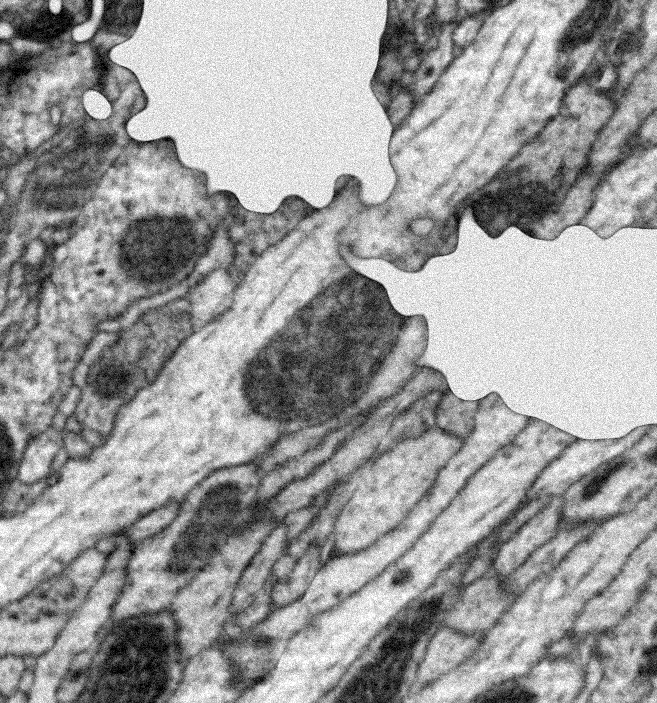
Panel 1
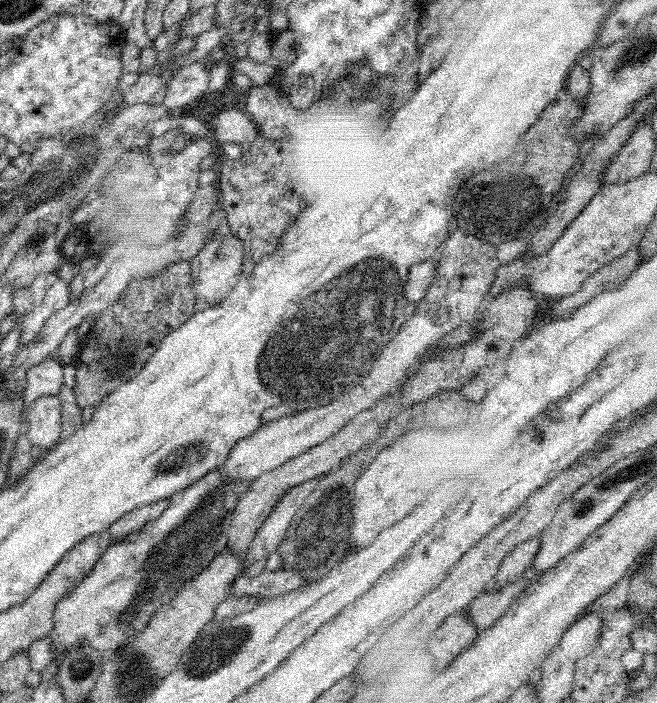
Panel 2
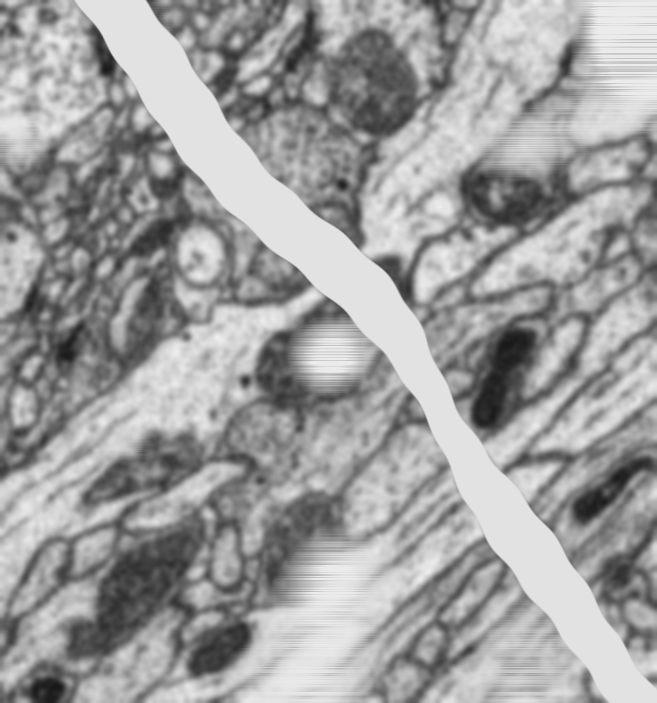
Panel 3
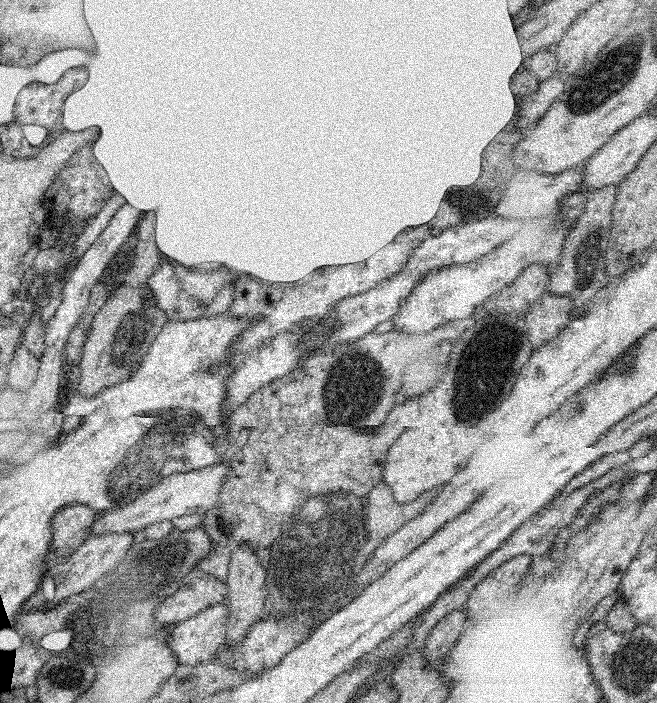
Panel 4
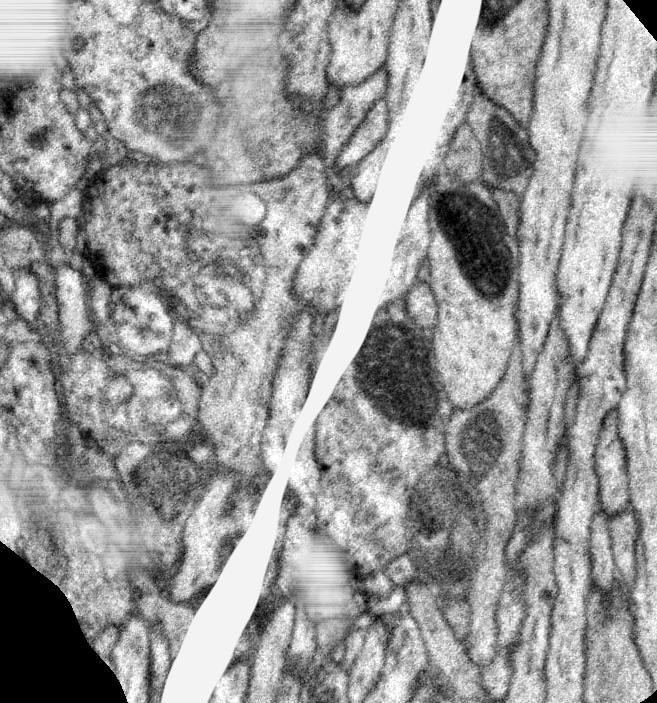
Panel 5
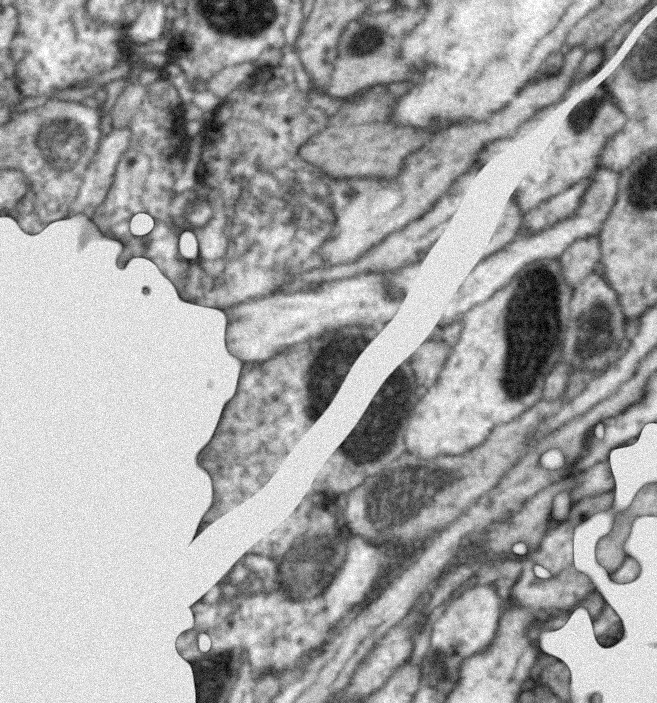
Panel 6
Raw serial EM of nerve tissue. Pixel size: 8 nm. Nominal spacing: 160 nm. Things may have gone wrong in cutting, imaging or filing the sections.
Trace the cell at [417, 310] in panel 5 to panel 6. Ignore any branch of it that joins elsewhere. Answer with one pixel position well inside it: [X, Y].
[427, 358]

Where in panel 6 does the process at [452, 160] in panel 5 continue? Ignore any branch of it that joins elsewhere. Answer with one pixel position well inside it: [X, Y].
[582, 258]

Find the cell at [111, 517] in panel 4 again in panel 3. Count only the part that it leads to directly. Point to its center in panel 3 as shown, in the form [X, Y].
[179, 503]

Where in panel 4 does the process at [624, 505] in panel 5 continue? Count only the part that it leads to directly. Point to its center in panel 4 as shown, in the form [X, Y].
[488, 599]

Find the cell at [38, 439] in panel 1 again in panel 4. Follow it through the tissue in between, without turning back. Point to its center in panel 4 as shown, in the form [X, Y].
[22, 371]

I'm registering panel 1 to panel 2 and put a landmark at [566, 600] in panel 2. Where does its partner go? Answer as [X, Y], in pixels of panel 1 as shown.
[573, 586]

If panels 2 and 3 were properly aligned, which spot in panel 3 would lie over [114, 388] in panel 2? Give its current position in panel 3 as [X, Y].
[97, 401]

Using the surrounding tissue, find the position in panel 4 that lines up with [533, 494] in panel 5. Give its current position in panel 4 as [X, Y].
[401, 578]

